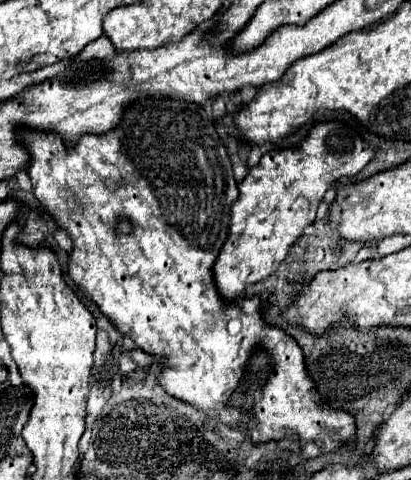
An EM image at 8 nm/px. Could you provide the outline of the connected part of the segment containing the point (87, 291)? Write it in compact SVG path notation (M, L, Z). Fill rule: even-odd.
M144 99L144 105L142 105L142 107L134 105L134 107L126 109L124 119L122 119L122 123L120 123L116 129L112 129L112 131L110 131L110 133L106 133L106 135L84 135L84 137L76 143L76 147L72 147L72 149L66 149L66 145L64 145L62 137L60 137L60 135L54 135L54 133L22 131L22 133L20 133L20 137L22 137L22 141L24 141L26 149L28 149L28 151L30 151L30 155L32 155L32 159L30 159L30 167L28 167L28 175L30 175L30 179L32 179L36 199L44 205L44 209L46 209L50 215L54 215L54 217L56 217L56 223L58 223L58 225L60 225L60 227L62 227L62 229L72 237L72 241L74 241L74 251L72 251L72 255L70 255L68 275L70 275L70 277L72 277L72 281L78 285L78 291L80 291L86 299L90 299L90 301L100 309L100 313L102 313L102 315L106 315L106 317L110 319L110 323L116 327L116 331L118 331L118 333L122 333L122 335L130 337L138 349L142 349L144 353L148 353L148 355L156 357L156 359L158 359L158 363L160 363L162 367L166 367L166 369L168 369L168 371L162 371L162 373L158 375L158 383L162 385L162 389L164 389L166 393L170 393L172 397L178 397L178 399L182 399L182 401L190 403L192 407L196 407L196 409L204 411L208 417L212 417L212 419L216 419L216 421L220 421L220 423L224 423L224 425L228 425L228 427L232 427L232 429L234 429L234 427L242 427L242 429L246 429L246 433L248 433L248 437L252 439L252 443L254 443L254 445L268 443L268 441L282 441L282 439L296 441L296 443L300 445L300 457L302 457L302 459L314 459L314 457L318 457L318 455L322 455L322 453L338 451L342 445L356 443L356 421L354 421L354 415L352 415L352 413L348 413L348 411L342 411L342 409L334 409L332 405L328 405L328 403L320 397L320 393L318 393L318 389L316 389L316 385L314 385L312 377L308 375L308 369L306 369L306 363L304 363L304 353L302 353L302 349L296 345L296 341L294 341L288 333L284 333L284 331L282 331L282 329L278 329L278 327L268 325L268 323L262 319L260 299L258 299L258 297L252 297L252 299L250 299L250 303L252 303L252 305L250 305L250 307L244 307L244 305L240 305L238 301L230 301L230 303L226 303L226 301L220 297L220 293L218 293L218 287L216 287L216 281L214 281L214 271L212 271L212 267L214 267L216 257L218 257L218 253L220 253L220 249L222 249L222 245L224 245L224 241L226 241L226 237L228 237L228 227L230 227L230 207L232 207L232 203L234 203L234 201L236 201L236 197L238 197L238 185L236 185L234 175L232 175L232 163L230 163L230 155L228 155L228 151L226 151L226 145L224 145L224 151L222 151L222 139L218 137L218 131L216 131L216 125L214 125L214 121L212 121L212 115L208 115L208 119L206 119L206 111L204 111L204 107L194 105L194 103L188 103L188 101L184 103L184 101L170 101L170 99L164 99L164 101L162 101L162 107L160 107L160 101L158 101L158 99ZM120 215L128 215L128 219L132 221L132 233L130 233L130 235L118 235L118 233L116 233L116 223L118 223L118 217L120 217ZM256 351L264 351L264 353L270 357L270 361L272 361L272 369L270 369L268 381L262 385L262 397L260 397L260 401L256 401L256 403L254 403L254 407L252 407L252 419L250 419L250 415L248 415L248 413L242 413L238 407L232 407L232 409L230 409L230 407L228 407L228 403L230 403L230 395L238 389L240 381L244 379L244 369L246 369L246 365L250 363L250 359L254 357L254 353L256 353Z

